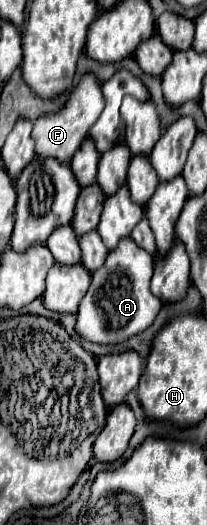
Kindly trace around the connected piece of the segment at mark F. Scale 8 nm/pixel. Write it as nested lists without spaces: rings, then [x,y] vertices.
[[[84,75],[78,87],[72,91],[68,105],[62,111],[54,115],[44,115],[34,123],[32,137],[36,141],[36,155],[42,159],[54,157],[58,161],[68,161],[74,155],[74,151],[80,147],[80,143],[88,137],[90,127],[100,117],[102,109],[104,109],[104,97],[100,91],[100,83],[94,79],[94,75]]]

